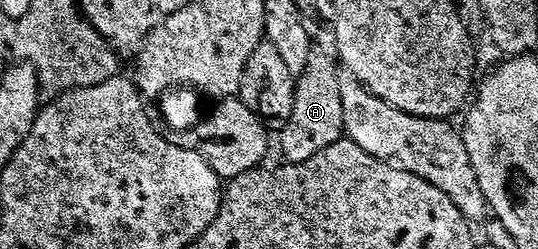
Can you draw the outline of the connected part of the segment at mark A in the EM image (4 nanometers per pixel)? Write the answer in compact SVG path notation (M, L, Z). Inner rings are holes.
M319 47L312 48L305 67L295 77L293 111L289 111L289 119L282 122L280 129L283 130L279 133L279 149L284 162L309 159L309 155L317 155L317 151L344 136L341 94L337 92L337 61L328 50L327 53Z

